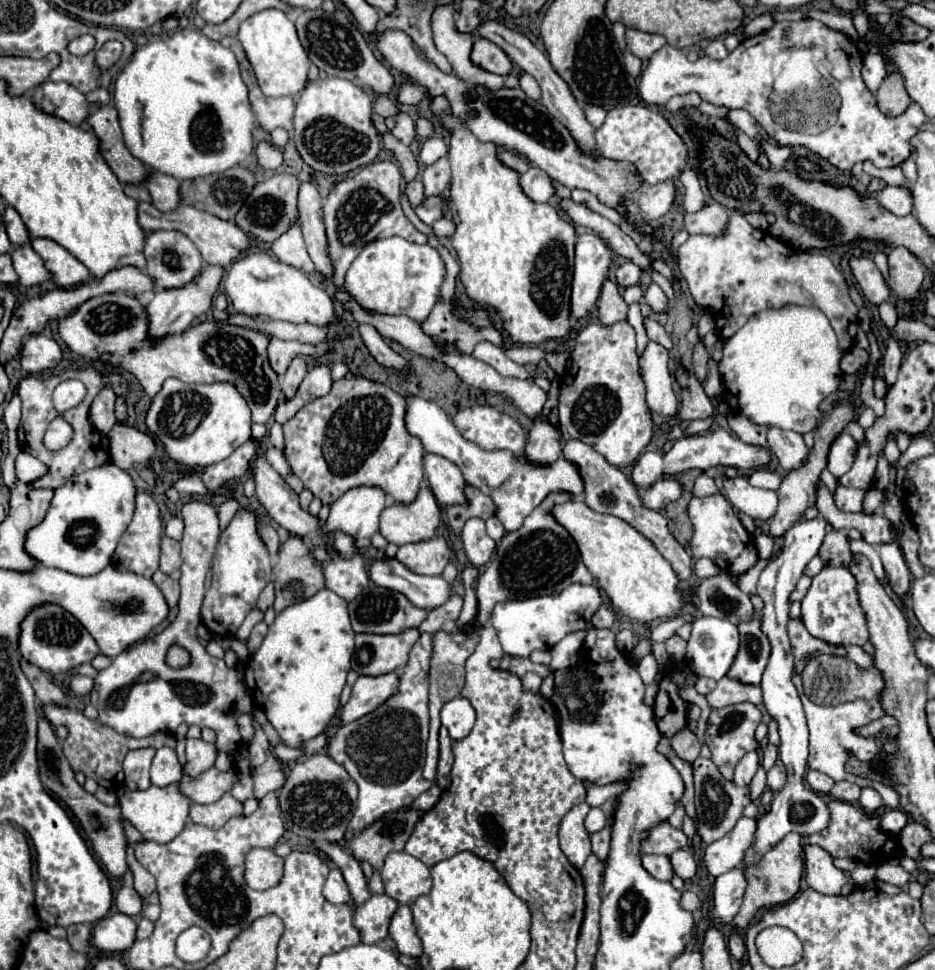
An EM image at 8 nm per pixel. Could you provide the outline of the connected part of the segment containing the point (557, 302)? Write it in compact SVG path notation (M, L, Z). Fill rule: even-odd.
M446 96L432 98L432 114L440 126L450 132L450 164L452 164L452 188L450 188L450 214L456 224L452 246L460 260L460 280L466 294L478 302L494 306L504 318L504 328L514 342L538 344L548 338L560 338L570 328L570 284L574 272L574 224L562 220L558 210L550 204L536 204L524 196L520 188L520 174L498 160L496 144L478 140L464 120L452 116Z

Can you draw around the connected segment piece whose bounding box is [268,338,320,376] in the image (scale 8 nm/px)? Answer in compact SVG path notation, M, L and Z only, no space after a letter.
M272 338L268 344L268 360L272 370L278 376L284 376L288 364L292 362L292 358L296 356L318 356L320 350L316 346L310 344L300 344L300 342L286 342L286 340L276 340Z

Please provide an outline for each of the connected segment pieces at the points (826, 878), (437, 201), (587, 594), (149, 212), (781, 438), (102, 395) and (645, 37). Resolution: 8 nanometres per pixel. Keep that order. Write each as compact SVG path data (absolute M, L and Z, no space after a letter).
M804 844L804 866L806 866L806 882L810 888L822 894L838 894L846 884L844 872L832 864L832 856L812 844Z
M430 196L424 200L424 204L416 207L416 214L420 216L420 220L424 220L426 224L433 224L442 217L443 199L441 196Z
M570 584L564 592L528 600L508 600L496 604L490 622L500 644L510 656L530 656L534 650L554 648L566 634L590 628L592 616L602 606L602 592L594 584Z
M138 202L138 224L146 230L178 230L184 232L200 250L204 262L208 264L220 264L224 268L230 268L232 260L236 260L242 252L246 252L248 248L256 246L256 242L242 230L236 226L234 220L220 220L218 216L212 216L208 212L200 212L188 204L180 204L176 210L164 214L158 208L154 208L148 202Z
M768 428L768 448L784 470L798 468L808 452L804 438L798 432L788 432L782 428Z
M102 388L98 392L98 396L94 398L92 406L90 406L90 422L102 434L108 434L110 428L116 424L114 404L116 404L114 390L112 388Z
M626 28L626 48L640 60L648 60L648 56L658 52L664 44L666 38L660 34L648 34L636 28Z

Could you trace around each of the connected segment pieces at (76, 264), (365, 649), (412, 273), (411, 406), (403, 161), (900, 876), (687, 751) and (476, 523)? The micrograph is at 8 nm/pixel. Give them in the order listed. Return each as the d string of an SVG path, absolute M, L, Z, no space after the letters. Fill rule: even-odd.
M32 238L30 244L34 252L44 260L46 268L54 274L52 280L56 282L56 286L72 288L90 278L88 268L78 258L74 258L66 248L62 248L58 242L50 238Z
M418 628L404 630L400 634L356 634L356 652L352 658L352 670L366 676L378 676L394 670L402 670L408 662L408 652L420 638Z
M400 236L370 242L358 258L352 262L344 292L368 308L368 312L384 312L388 316L408 316L416 322L424 322L440 296L440 284L444 278L444 264L440 254L428 244L412 244Z
M408 398L406 428L410 434L422 440L426 452L448 458L462 470L470 486L476 486L484 494L492 496L496 504L496 516L504 524L506 532L518 530L524 518L540 504L540 500L544 500L544 496L548 496L548 492L572 492L572 496L584 494L584 484L580 484L580 472L576 472L576 464L568 464L566 458L560 458L556 464L548 464L548 468L536 468L536 464L528 464L524 456L516 456L514 452L482 450L460 436L440 406L424 398Z
M390 132L382 134L382 144L384 144L386 150L394 152L394 156L396 156L400 168L402 168L404 180L406 180L406 182L412 182L412 180L416 178L416 174L418 174L418 160L416 160L412 148L406 146L406 144L402 144L402 142L396 140L394 136L390 136Z
M886 862L886 864L880 864L878 866L876 880L884 880L884 882L894 884L894 886L906 886L908 880L910 880L910 874L906 870L902 870L900 866Z
M684 728L682 732L678 732L672 738L672 748L686 762L694 762L700 756L700 740L698 740L696 732L692 732L688 728Z
M468 520L468 524L464 524L462 530L462 542L468 560L478 568L490 560L496 548L496 542L486 534L484 520Z

